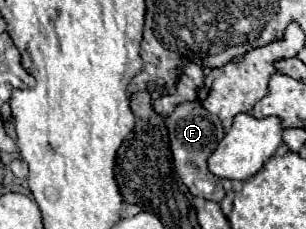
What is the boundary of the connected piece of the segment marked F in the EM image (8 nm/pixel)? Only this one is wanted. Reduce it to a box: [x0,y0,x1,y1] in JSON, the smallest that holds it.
[167,101,225,201]

